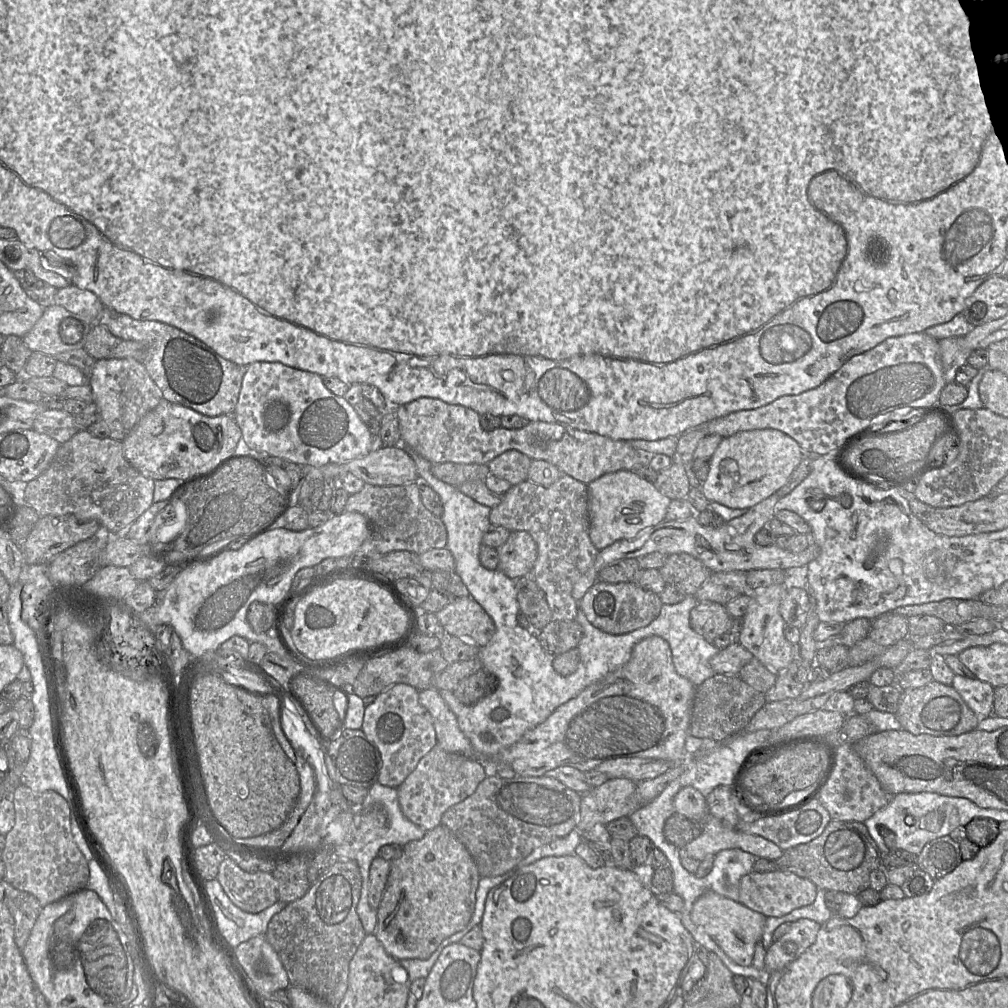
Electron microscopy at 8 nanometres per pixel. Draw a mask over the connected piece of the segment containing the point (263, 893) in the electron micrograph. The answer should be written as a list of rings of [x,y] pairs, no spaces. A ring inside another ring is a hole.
[[[229,857],[221,862],[216,879],[231,902],[244,912],[256,914],[278,901],[272,873],[246,872]]]

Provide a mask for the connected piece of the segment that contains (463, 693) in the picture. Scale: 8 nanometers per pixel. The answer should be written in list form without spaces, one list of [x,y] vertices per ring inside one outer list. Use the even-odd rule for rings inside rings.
[[[485,669],[461,680],[453,690],[455,697],[465,705],[473,705],[492,694],[499,685],[499,679]]]

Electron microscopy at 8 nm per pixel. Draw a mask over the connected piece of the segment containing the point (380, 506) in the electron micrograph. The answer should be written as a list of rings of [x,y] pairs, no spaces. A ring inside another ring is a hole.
[[[415,482],[401,486],[376,486],[365,483],[360,492],[349,496],[345,511],[358,512],[364,515],[371,526],[370,537],[361,545],[355,555],[375,557],[394,551],[409,551],[420,555],[430,549],[446,547],[446,527],[441,518],[434,516],[423,505],[420,498],[419,487]]]

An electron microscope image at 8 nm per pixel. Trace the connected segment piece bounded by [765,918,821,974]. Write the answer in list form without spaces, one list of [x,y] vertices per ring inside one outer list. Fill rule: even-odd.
[[[801,918],[791,924],[791,929],[766,950],[765,971],[774,973],[797,960],[815,941],[821,924]]]

